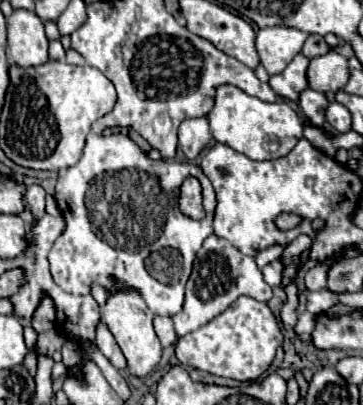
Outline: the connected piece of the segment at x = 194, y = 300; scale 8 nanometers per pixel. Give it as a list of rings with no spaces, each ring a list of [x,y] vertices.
[[[209,235],[205,239],[203,247],[199,249],[197,257],[195,257],[193,273],[191,273],[191,277],[187,281],[187,289],[185,289],[185,305],[173,317],[175,333],[179,337],[183,337],[189,331],[195,331],[195,329],[203,327],[213,317],[217,317],[219,313],[223,313],[241,295],[249,295],[249,297],[253,297],[257,301],[267,303],[273,297],[273,291],[265,283],[263,273],[257,267],[257,263],[255,263],[253,257],[243,255],[227,239],[217,237],[217,235]]]

